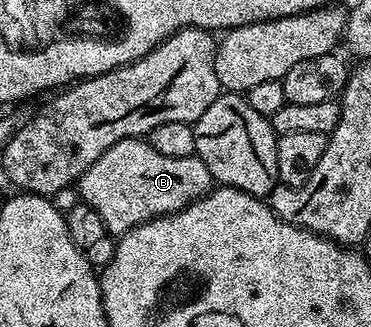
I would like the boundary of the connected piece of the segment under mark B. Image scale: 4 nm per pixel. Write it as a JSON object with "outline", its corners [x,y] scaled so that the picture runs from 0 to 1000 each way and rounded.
{"outline":[[[388,419],[332,425],[210,550],[216,606],[286,688],[286,700],[307,725],[358,706],[372,688],[402,682],[429,657],[466,657],[512,627],[526,609],[558,596],[577,569],[566,517],[528,471],[512,480],[447,480],[447,468],[426,468]]]}

